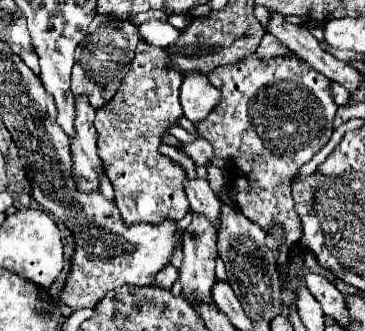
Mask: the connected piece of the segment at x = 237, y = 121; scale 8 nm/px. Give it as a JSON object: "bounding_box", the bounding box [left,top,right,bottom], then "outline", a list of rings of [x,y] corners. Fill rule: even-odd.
{"bounding_box":[198,55,338,271],"outline":[[[250,55],[234,65],[222,65],[210,73],[214,85],[222,91],[222,103],[214,107],[214,111],[198,123],[198,133],[214,147],[216,157],[232,157],[236,165],[234,189],[238,193],[238,211],[248,219],[258,223],[264,231],[270,227],[270,219],[278,219],[286,227],[286,251],[282,251],[282,259],[278,259],[278,271],[288,271],[288,251],[302,237],[302,225],[294,211],[294,199],[290,195],[290,183],[294,173],[308,163],[330,139],[332,121],[338,111],[338,105],[330,93],[330,79],[316,69],[312,69],[306,61],[296,55],[260,59]]]}

